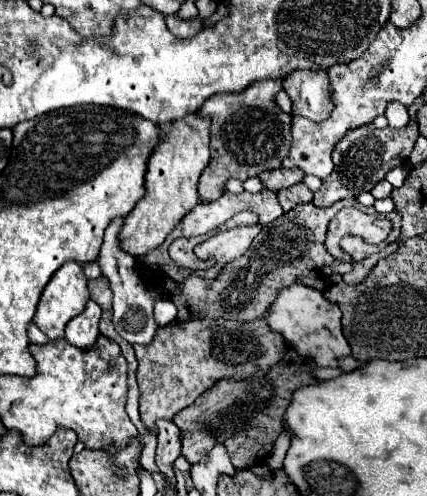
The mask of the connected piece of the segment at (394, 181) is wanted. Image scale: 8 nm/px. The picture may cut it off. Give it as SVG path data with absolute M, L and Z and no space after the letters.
M397 167L389 171L385 179L388 180L394 188L399 188L404 184L408 174L409 170L407 168Z

